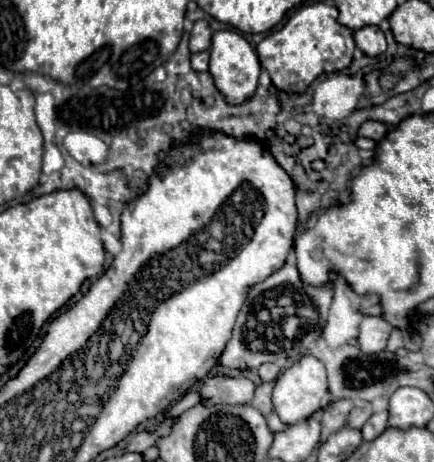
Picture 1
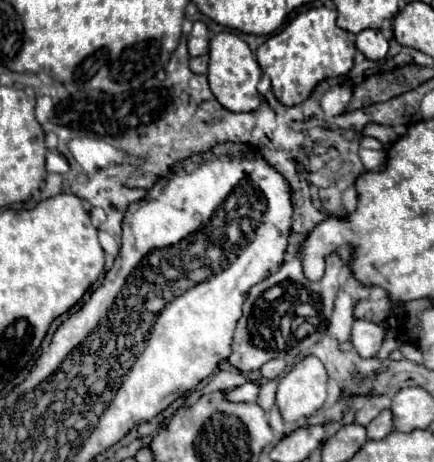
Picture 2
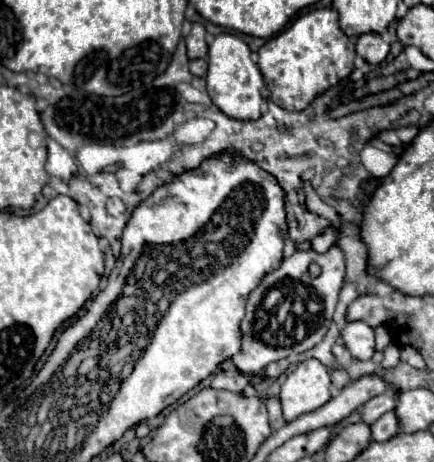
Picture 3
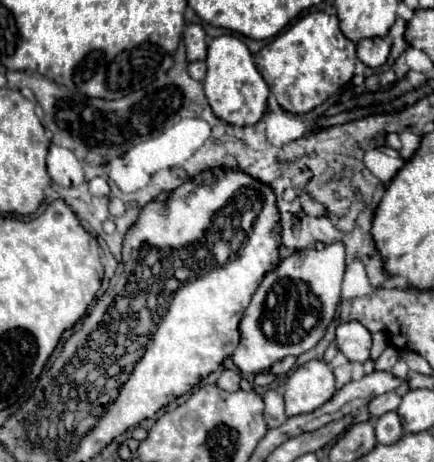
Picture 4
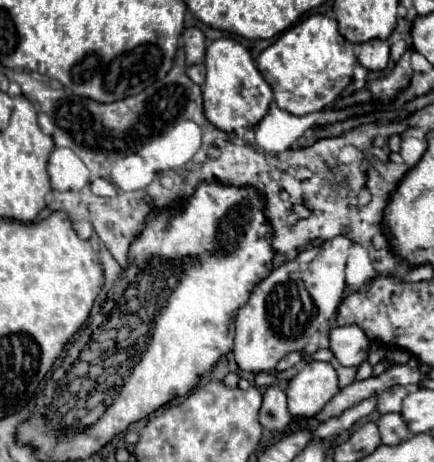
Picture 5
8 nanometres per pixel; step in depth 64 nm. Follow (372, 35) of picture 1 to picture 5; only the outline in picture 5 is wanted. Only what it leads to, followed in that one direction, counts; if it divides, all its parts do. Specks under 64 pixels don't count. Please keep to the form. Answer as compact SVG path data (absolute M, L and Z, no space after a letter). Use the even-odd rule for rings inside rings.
M368 40L358 46L358 62L368 70L384 70L388 56L390 46L384 40Z

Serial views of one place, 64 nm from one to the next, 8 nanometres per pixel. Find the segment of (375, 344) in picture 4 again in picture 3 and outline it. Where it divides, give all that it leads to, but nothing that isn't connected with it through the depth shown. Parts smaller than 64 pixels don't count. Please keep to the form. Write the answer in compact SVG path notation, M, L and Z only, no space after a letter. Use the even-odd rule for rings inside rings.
M380 325L375 328L376 351L383 351L392 341L390 328L386 325Z

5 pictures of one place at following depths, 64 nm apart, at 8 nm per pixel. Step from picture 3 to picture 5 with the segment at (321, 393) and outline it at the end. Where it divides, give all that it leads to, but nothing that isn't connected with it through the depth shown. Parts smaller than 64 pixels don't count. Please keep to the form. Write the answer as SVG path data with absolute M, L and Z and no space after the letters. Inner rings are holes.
M312 360L304 364L288 384L288 412L292 412L292 416L314 416L338 390L332 364Z

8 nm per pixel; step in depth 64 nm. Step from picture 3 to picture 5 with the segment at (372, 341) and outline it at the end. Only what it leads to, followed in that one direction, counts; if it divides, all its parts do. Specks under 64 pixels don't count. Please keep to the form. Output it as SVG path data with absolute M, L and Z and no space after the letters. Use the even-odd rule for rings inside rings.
M356 324L336 326L330 332L330 350L342 366L360 366L370 352L370 340Z

